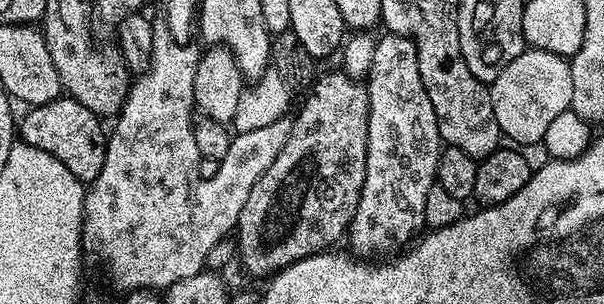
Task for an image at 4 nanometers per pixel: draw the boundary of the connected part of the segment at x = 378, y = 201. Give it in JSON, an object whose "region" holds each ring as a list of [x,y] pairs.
{"region":[[[391,34],[380,36],[366,87],[366,178],[354,218],[348,224],[346,241],[355,257],[380,258],[407,249],[421,235],[425,227],[426,194],[437,183],[442,141],[430,94],[426,94],[422,74],[418,74],[418,50],[413,40]]]}

